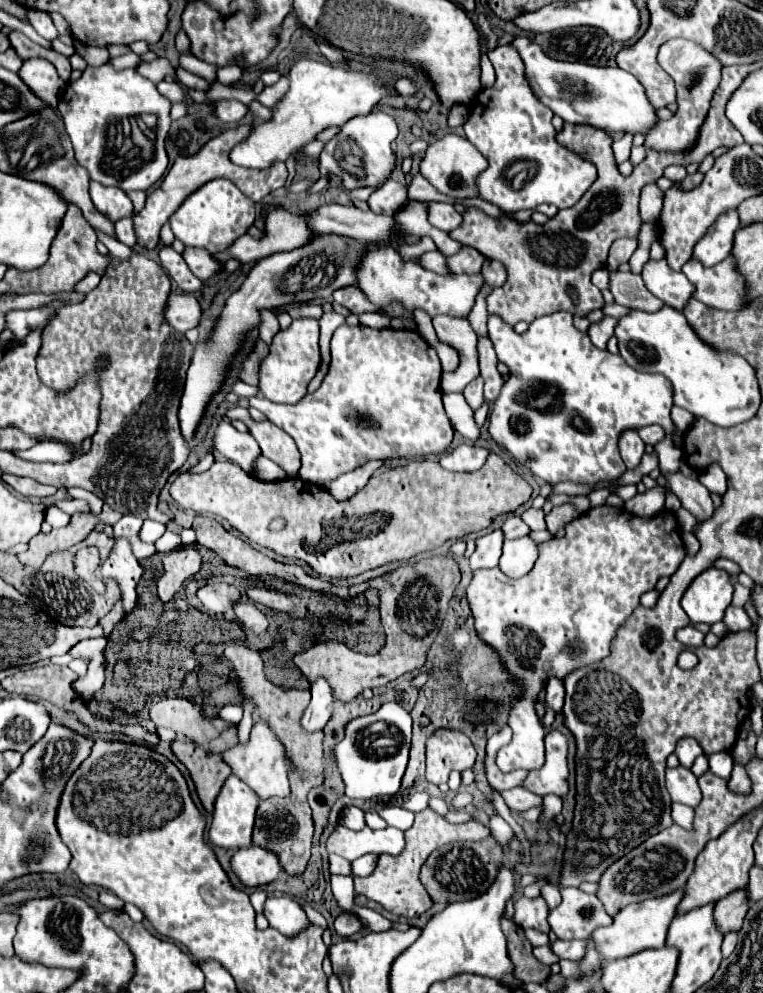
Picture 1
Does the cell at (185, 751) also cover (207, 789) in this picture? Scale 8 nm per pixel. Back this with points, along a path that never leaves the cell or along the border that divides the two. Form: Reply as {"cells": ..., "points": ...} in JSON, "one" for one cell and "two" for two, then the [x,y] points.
{"cells":"one","points":[[197,774]]}

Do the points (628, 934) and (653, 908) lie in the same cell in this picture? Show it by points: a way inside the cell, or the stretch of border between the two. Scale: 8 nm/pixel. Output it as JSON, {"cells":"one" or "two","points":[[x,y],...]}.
{"cells":"one","points":[[638,920]]}

